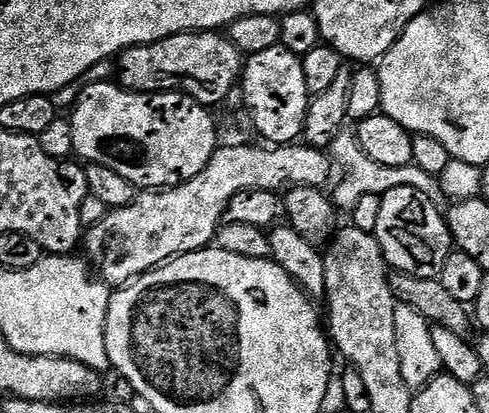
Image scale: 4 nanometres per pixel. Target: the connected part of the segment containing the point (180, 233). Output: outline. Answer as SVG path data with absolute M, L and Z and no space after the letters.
M223 143L196 178L173 188L139 191L128 206L109 209L96 226L84 232L84 256L93 271L111 286L125 286L175 256L198 252L217 237L228 202L244 190L259 188L281 193L297 185L327 187L332 160L325 151L309 146L261 147Z

